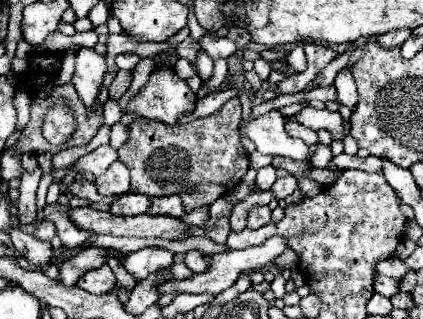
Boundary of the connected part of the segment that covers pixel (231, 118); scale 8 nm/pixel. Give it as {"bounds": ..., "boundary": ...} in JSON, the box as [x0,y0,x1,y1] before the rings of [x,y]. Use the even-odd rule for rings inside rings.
{"bounds":[118,96,248,212],"boundary":[[[234,96],[230,98],[218,112],[206,118],[196,118],[194,122],[178,124],[178,126],[166,126],[162,122],[138,118],[128,127],[128,142],[118,149],[122,164],[130,170],[132,176],[132,190],[134,192],[146,192],[150,196],[166,196],[166,194],[180,194],[186,212],[200,208],[200,206],[210,206],[216,198],[222,194],[230,192],[240,180],[244,178],[248,170],[248,154],[240,142],[238,136],[238,122],[240,122],[240,100]],[[184,188],[194,188],[192,194],[186,194]]]}

